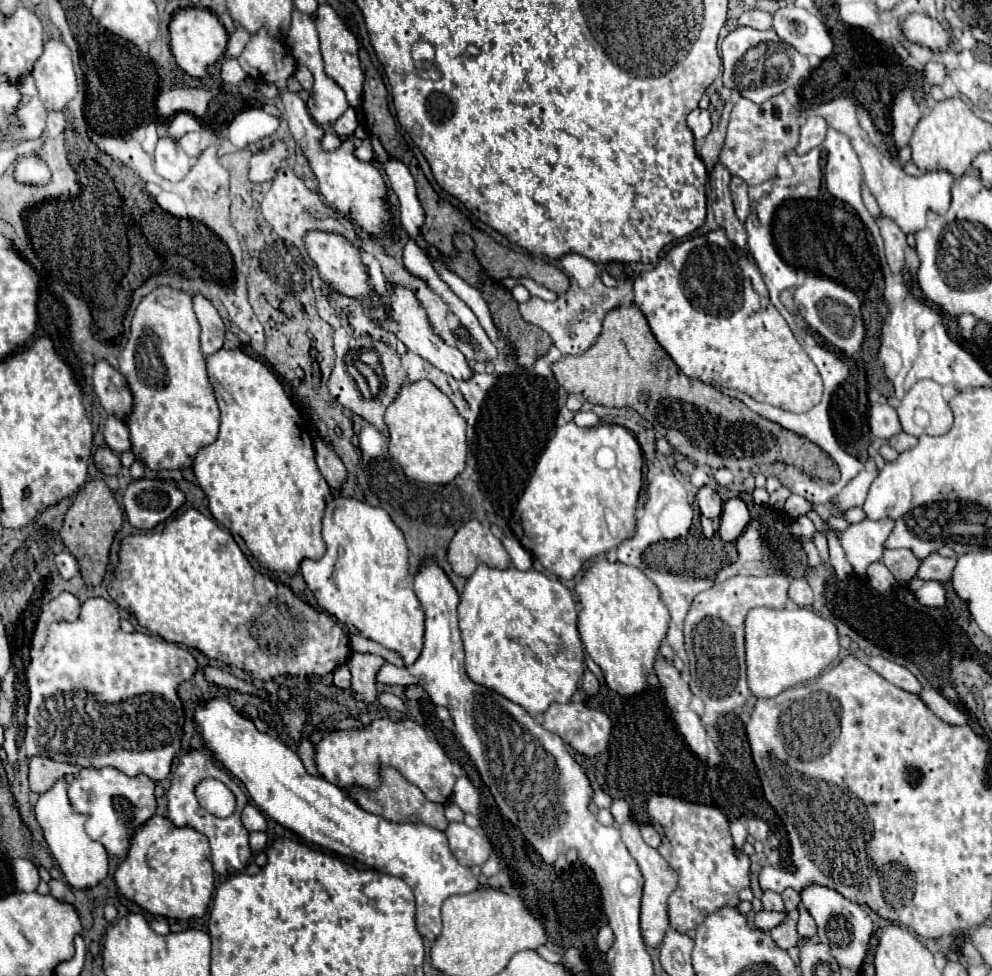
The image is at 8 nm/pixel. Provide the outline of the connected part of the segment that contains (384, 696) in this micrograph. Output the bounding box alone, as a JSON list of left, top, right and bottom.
[377,692,410,717]

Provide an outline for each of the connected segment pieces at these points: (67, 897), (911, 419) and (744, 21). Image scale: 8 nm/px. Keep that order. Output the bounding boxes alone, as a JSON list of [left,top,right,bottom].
[[49,879,75,903],[897,379,953,435],[739,11,773,29]]

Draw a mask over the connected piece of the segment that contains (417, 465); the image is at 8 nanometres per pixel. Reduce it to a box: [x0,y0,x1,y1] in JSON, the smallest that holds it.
[385,381,467,483]

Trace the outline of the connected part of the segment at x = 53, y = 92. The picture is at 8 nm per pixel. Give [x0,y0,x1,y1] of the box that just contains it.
[31,39,77,111]

